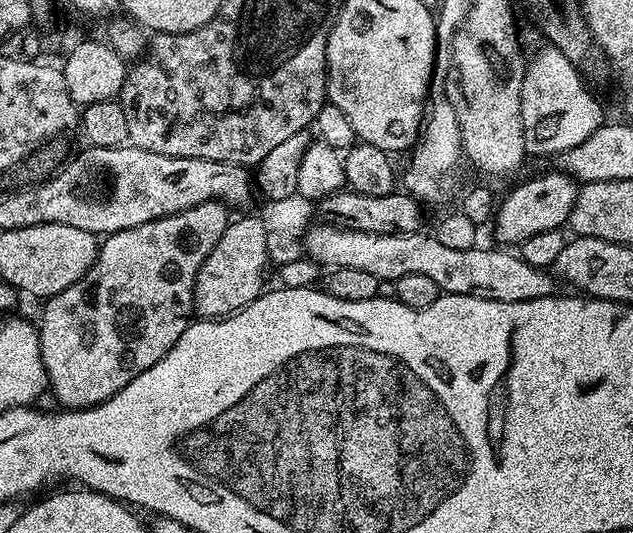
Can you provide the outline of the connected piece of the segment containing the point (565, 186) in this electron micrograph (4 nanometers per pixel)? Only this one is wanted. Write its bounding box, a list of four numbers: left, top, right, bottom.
[494,171,579,246]

